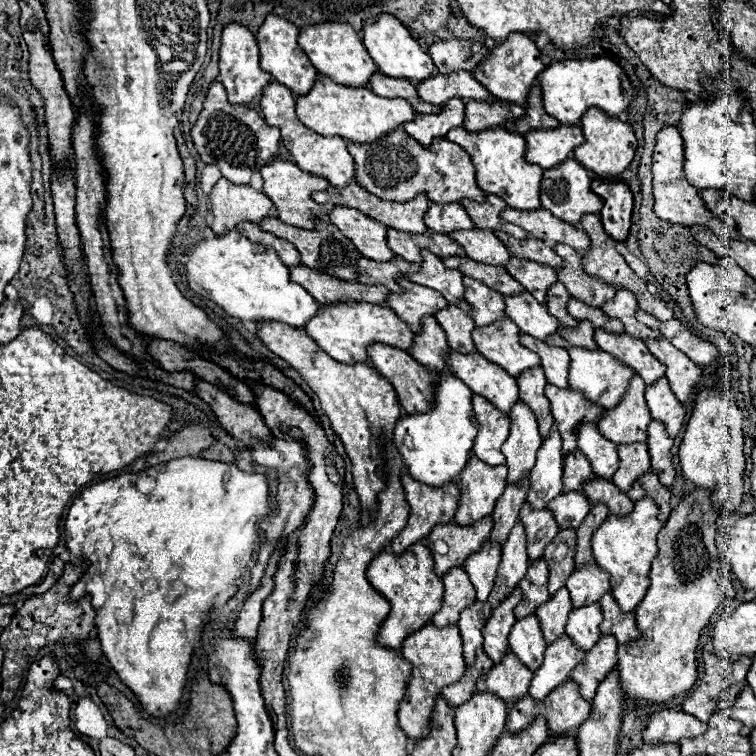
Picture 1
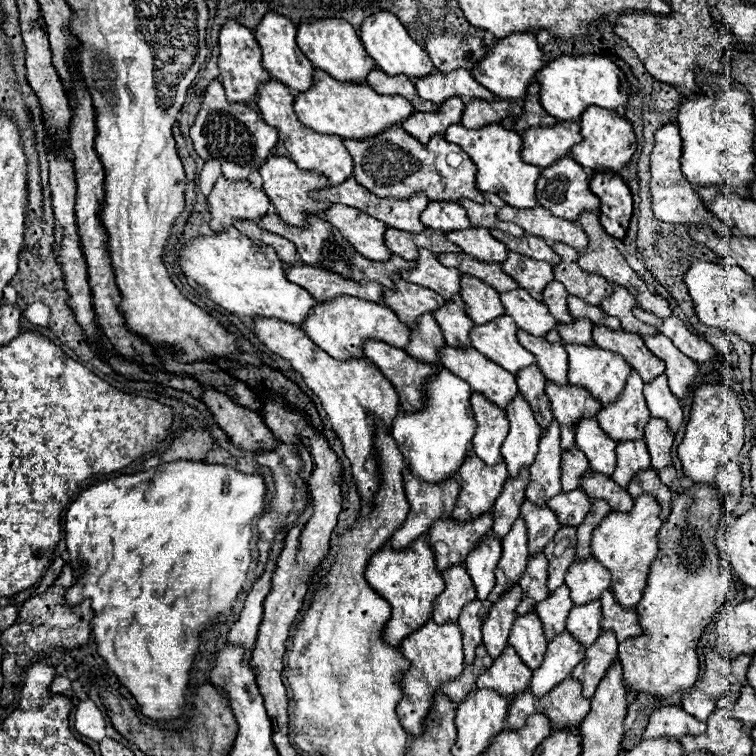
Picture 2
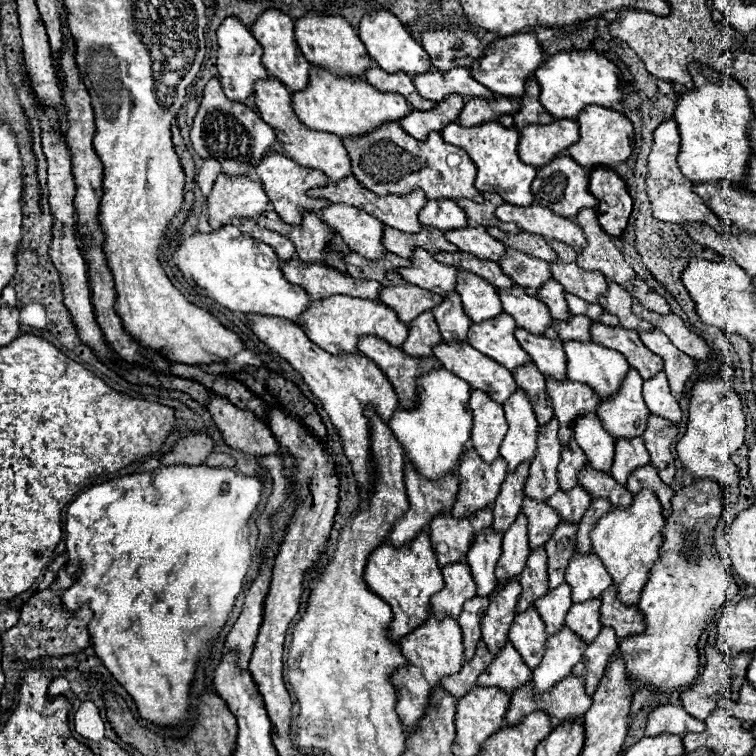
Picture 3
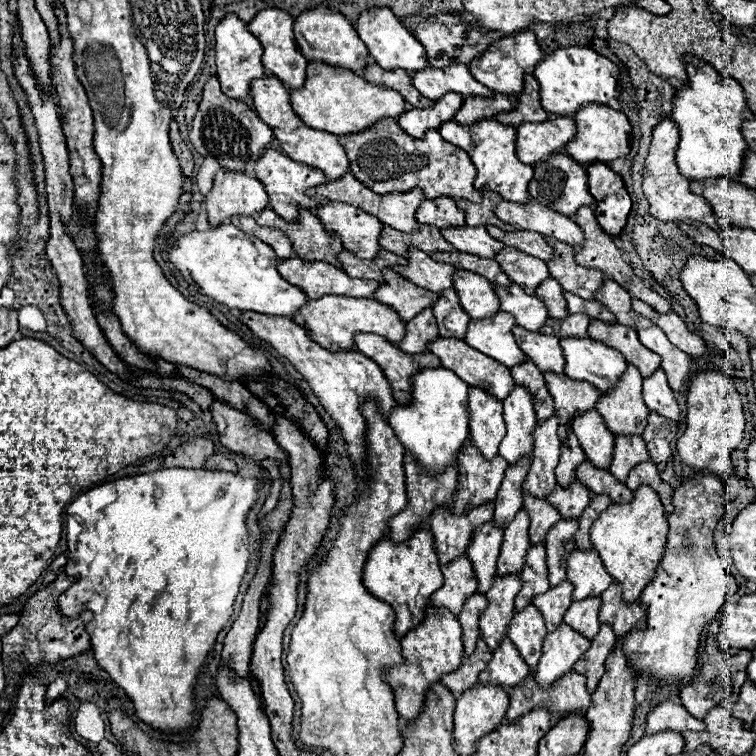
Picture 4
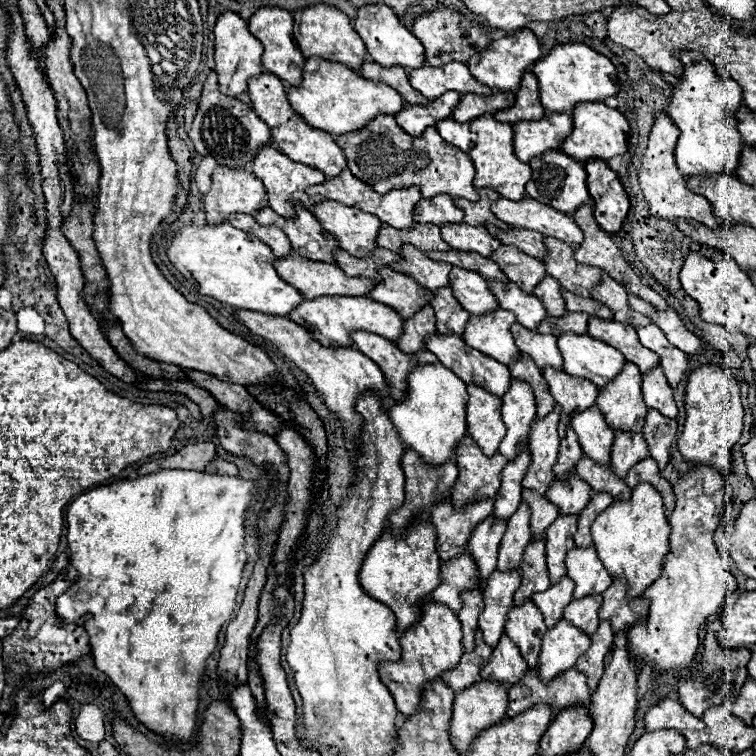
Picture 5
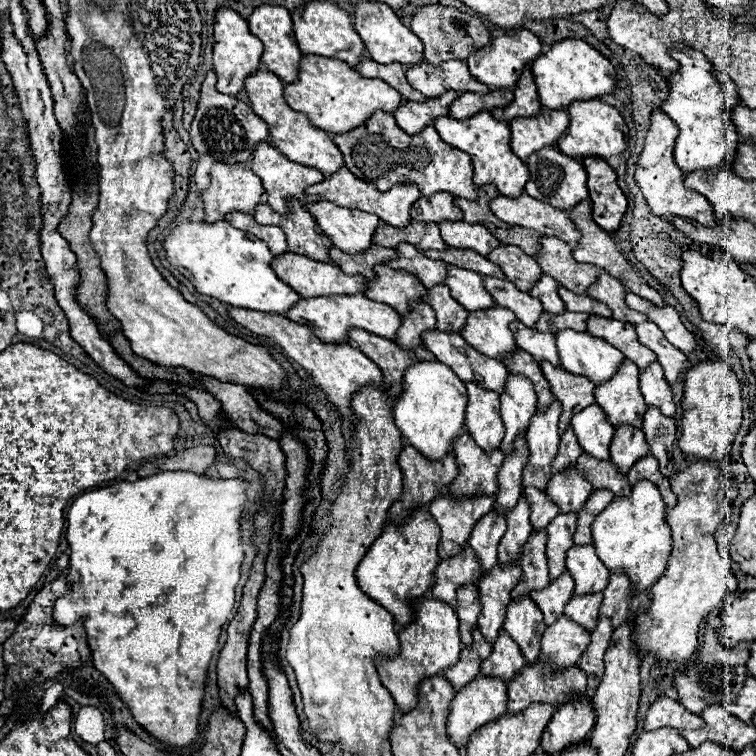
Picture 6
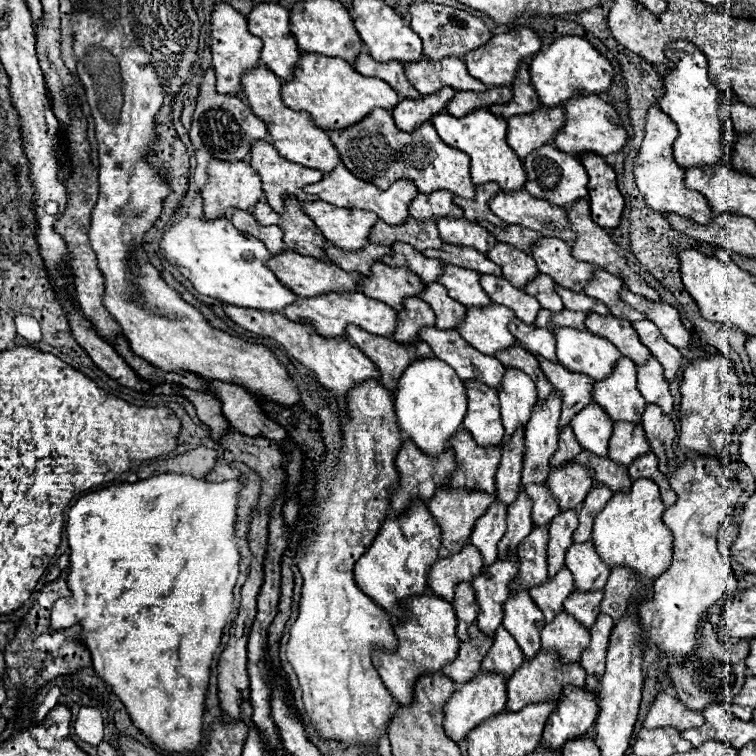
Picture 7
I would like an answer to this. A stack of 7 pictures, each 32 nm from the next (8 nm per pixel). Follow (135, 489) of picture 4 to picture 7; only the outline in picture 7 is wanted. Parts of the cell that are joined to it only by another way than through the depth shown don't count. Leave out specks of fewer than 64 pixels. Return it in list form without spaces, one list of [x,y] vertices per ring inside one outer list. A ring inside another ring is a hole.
[[[158,474],[148,480],[138,480],[138,482],[122,482],[118,486],[98,490],[92,494],[82,496],[76,500],[76,504],[70,506],[68,510],[68,524],[66,524],[66,534],[68,534],[68,544],[70,544],[70,574],[68,574],[68,588],[70,596],[60,598],[54,608],[52,608],[52,630],[56,628],[68,628],[74,624],[82,624],[82,640],[86,648],[92,654],[92,666],[98,672],[98,676],[110,684],[114,694],[122,700],[126,706],[132,722],[154,742],[166,752],[194,752],[202,740],[202,714],[204,714],[204,694],[210,678],[210,664],[214,658],[214,652],[220,644],[222,630],[228,622],[228,616],[232,612],[232,602],[234,594],[232,588],[236,586],[238,580],[238,564],[240,564],[240,550],[234,542],[234,526],[236,526],[236,512],[238,512],[238,502],[240,502],[240,490],[244,484],[240,480],[224,480],[224,482],[208,482],[206,478],[194,478],[188,474]]]

